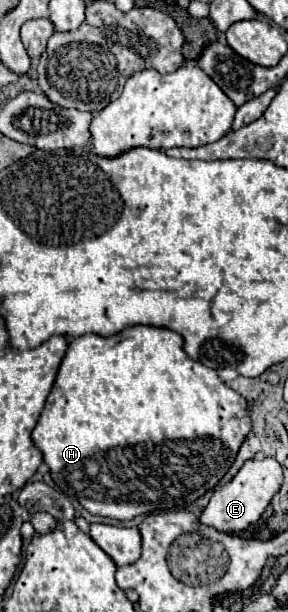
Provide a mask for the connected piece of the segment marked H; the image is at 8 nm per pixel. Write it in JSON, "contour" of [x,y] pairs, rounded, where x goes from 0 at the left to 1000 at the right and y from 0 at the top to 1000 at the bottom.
{"contour":[[[448,533],[392,549],[295,546],[240,559],[240,572],[198,608],[198,621],[156,657],[142,683],[115,703],[115,722],[149,739],[149,752],[177,765],[177,781],[240,814],[260,810],[274,824],[316,840],[372,843],[399,850],[462,850],[469,843],[490,843],[490,840],[649,830],[684,814],[698,814],[719,801],[740,801],[767,788],[767,781],[795,771],[872,699],[878,699],[878,686],[872,686],[865,657],[830,641],[816,641],[781,624],[767,624],[753,605],[719,601],[684,588],[663,588],[649,575],[635,575],[635,552],[615,542],[594,542],[587,536],[538,536],[538,533]]]}

